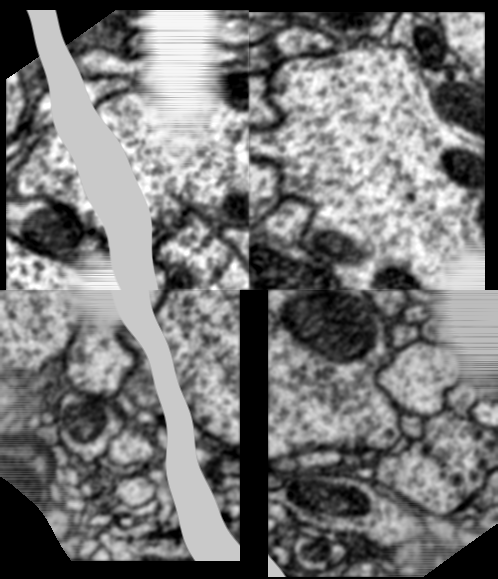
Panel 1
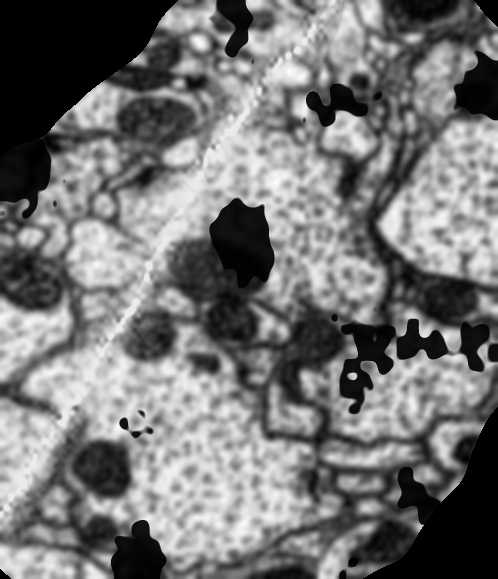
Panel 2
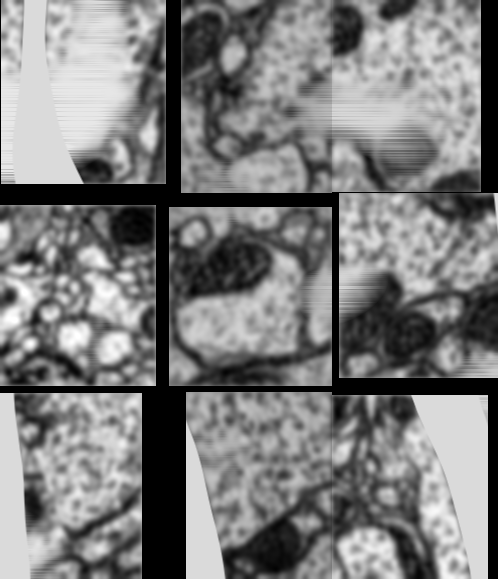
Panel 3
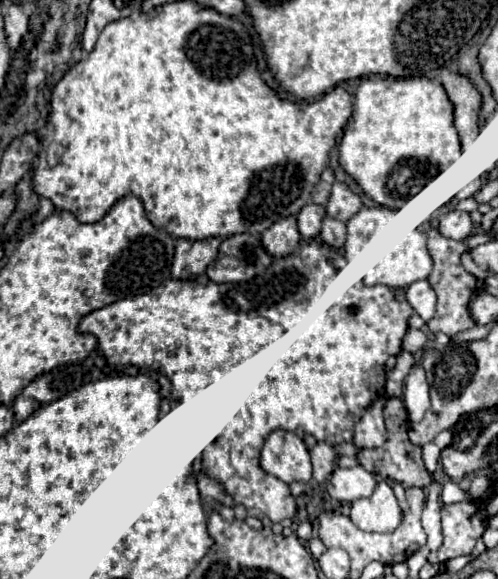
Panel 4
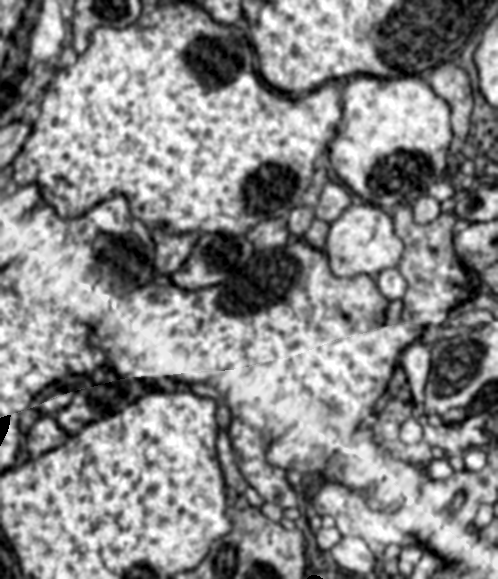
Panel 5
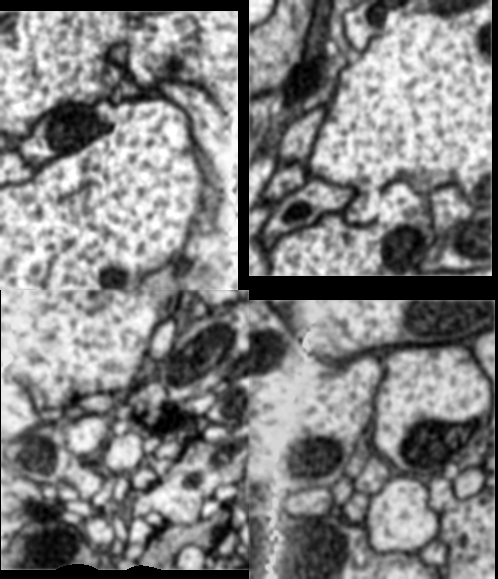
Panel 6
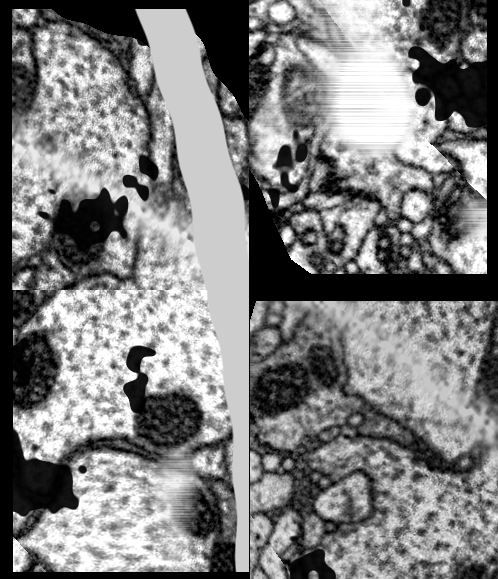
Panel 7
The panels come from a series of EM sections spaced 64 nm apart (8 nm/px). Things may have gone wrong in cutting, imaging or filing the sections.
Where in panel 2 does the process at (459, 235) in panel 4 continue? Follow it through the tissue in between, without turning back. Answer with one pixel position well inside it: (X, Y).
(29, 237)

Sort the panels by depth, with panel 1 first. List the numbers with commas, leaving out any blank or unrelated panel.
1, 6, 3, 2, 5, 7, 4

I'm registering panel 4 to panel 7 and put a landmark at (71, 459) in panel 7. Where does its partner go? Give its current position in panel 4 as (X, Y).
(311, 93)

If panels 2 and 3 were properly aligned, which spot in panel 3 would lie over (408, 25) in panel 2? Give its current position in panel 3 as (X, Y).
(146, 244)

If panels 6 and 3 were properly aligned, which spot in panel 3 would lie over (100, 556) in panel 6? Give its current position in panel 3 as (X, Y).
(85, 229)

